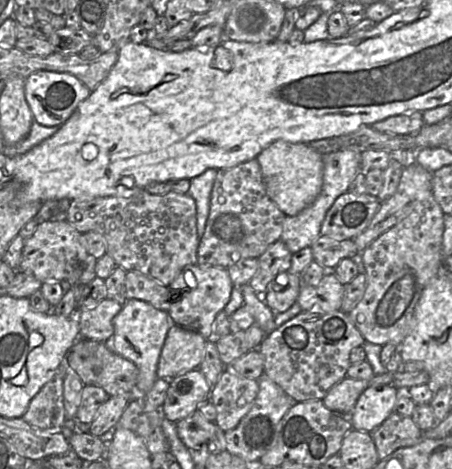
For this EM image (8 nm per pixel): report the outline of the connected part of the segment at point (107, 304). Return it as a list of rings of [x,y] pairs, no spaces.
[[[103,299],[79,315],[79,330],[82,338],[98,342],[108,341],[113,333],[113,320],[123,305],[111,299]]]

